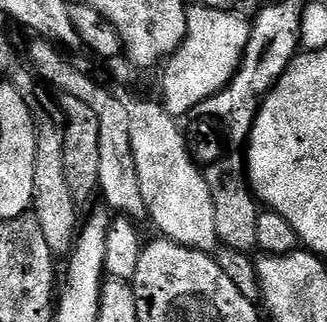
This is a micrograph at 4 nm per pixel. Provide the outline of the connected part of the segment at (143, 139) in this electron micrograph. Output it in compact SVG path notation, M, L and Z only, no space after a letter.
M99 90L89 98L91 106L99 114L104 123L112 122L115 126L127 129L127 146L131 149L129 155L133 175L141 192L141 200L149 215L149 222L159 229L158 233L164 238L188 246L194 250L214 251L220 245L217 236L217 226L213 224L213 204L209 184L205 184L200 167L194 158L187 153L186 147L179 135L176 119L163 111L162 105L150 106L147 102L138 102L135 98L118 98L115 94L106 94Z

